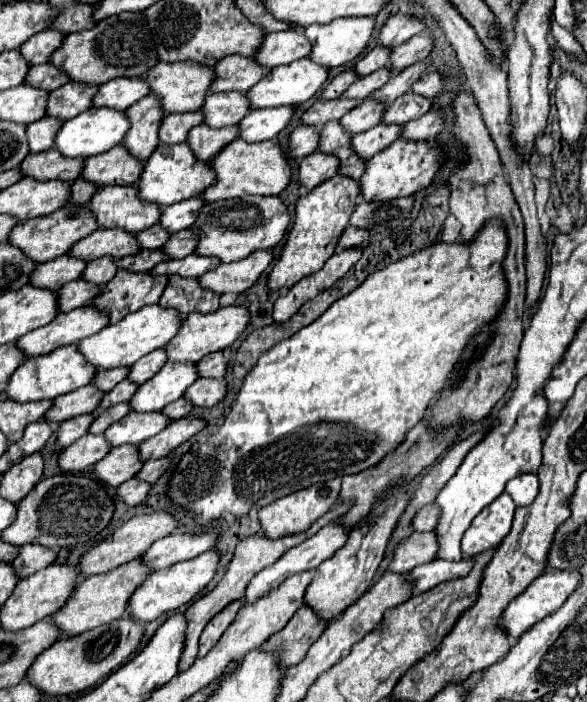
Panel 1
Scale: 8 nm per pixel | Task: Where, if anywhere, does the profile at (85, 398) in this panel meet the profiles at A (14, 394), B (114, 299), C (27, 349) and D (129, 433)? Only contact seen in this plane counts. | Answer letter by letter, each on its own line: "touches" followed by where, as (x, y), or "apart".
A: touches (71, 391)
B: apart
C: apart
D: apart

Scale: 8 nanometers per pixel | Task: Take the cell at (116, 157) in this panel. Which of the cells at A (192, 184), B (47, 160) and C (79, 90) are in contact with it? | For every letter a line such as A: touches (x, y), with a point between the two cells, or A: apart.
A: touches (139, 174)
B: touches (80, 167)
C: apart

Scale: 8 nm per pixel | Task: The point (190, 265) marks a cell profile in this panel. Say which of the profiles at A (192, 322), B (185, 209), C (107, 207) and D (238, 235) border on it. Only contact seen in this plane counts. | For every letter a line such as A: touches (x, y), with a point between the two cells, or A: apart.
A: apart
B: apart
C: apart
D: touches (206, 256)

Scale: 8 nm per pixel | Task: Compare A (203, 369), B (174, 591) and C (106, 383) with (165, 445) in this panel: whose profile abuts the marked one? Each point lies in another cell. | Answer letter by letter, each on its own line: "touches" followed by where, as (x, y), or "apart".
A: apart
B: apart
C: apart

